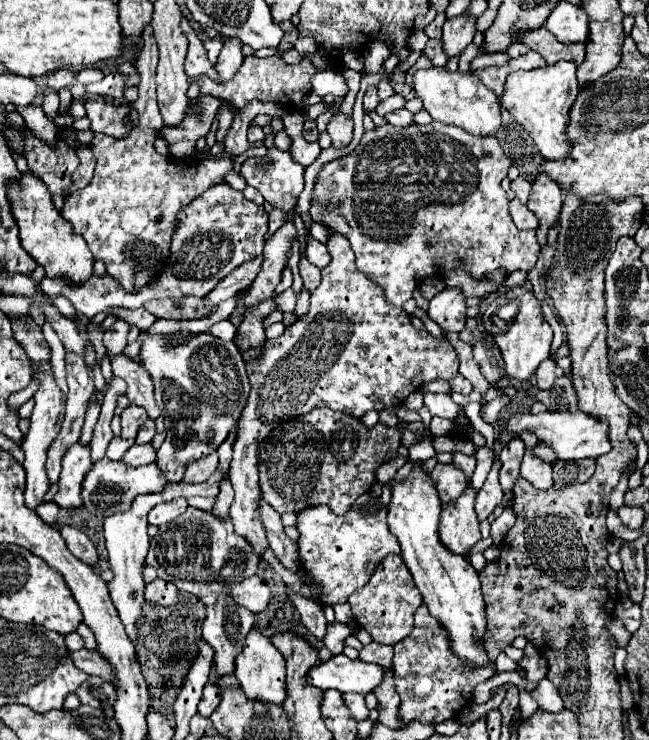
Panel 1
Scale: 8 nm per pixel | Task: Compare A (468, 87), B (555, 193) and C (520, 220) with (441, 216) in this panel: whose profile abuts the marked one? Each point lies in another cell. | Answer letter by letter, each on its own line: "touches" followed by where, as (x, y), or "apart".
A: touches (464, 129)
B: touches (536, 238)
C: touches (513, 221)

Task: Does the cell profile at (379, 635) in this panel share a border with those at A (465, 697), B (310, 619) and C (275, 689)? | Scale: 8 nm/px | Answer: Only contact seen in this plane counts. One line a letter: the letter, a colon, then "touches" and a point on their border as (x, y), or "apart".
A: touches (411, 628)
B: apart
C: apart

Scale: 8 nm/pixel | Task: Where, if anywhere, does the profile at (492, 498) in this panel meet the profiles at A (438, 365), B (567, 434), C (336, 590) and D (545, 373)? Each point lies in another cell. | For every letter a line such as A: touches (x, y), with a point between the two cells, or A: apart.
A: apart
B: apart
C: apart
D: apart

